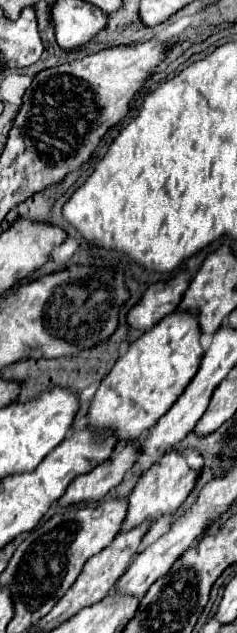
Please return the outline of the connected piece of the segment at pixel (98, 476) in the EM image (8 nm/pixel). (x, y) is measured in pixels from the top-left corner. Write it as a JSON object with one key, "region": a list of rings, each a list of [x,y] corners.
{"region":[[[119,441],[115,445],[113,455],[105,463],[97,465],[91,473],[79,475],[71,481],[71,485],[65,491],[65,497],[59,499],[59,507],[69,507],[71,503],[89,499],[103,499],[113,487],[117,487],[123,481],[123,475],[135,465],[137,449],[141,449],[139,441],[137,445],[125,445],[125,441]]]}

